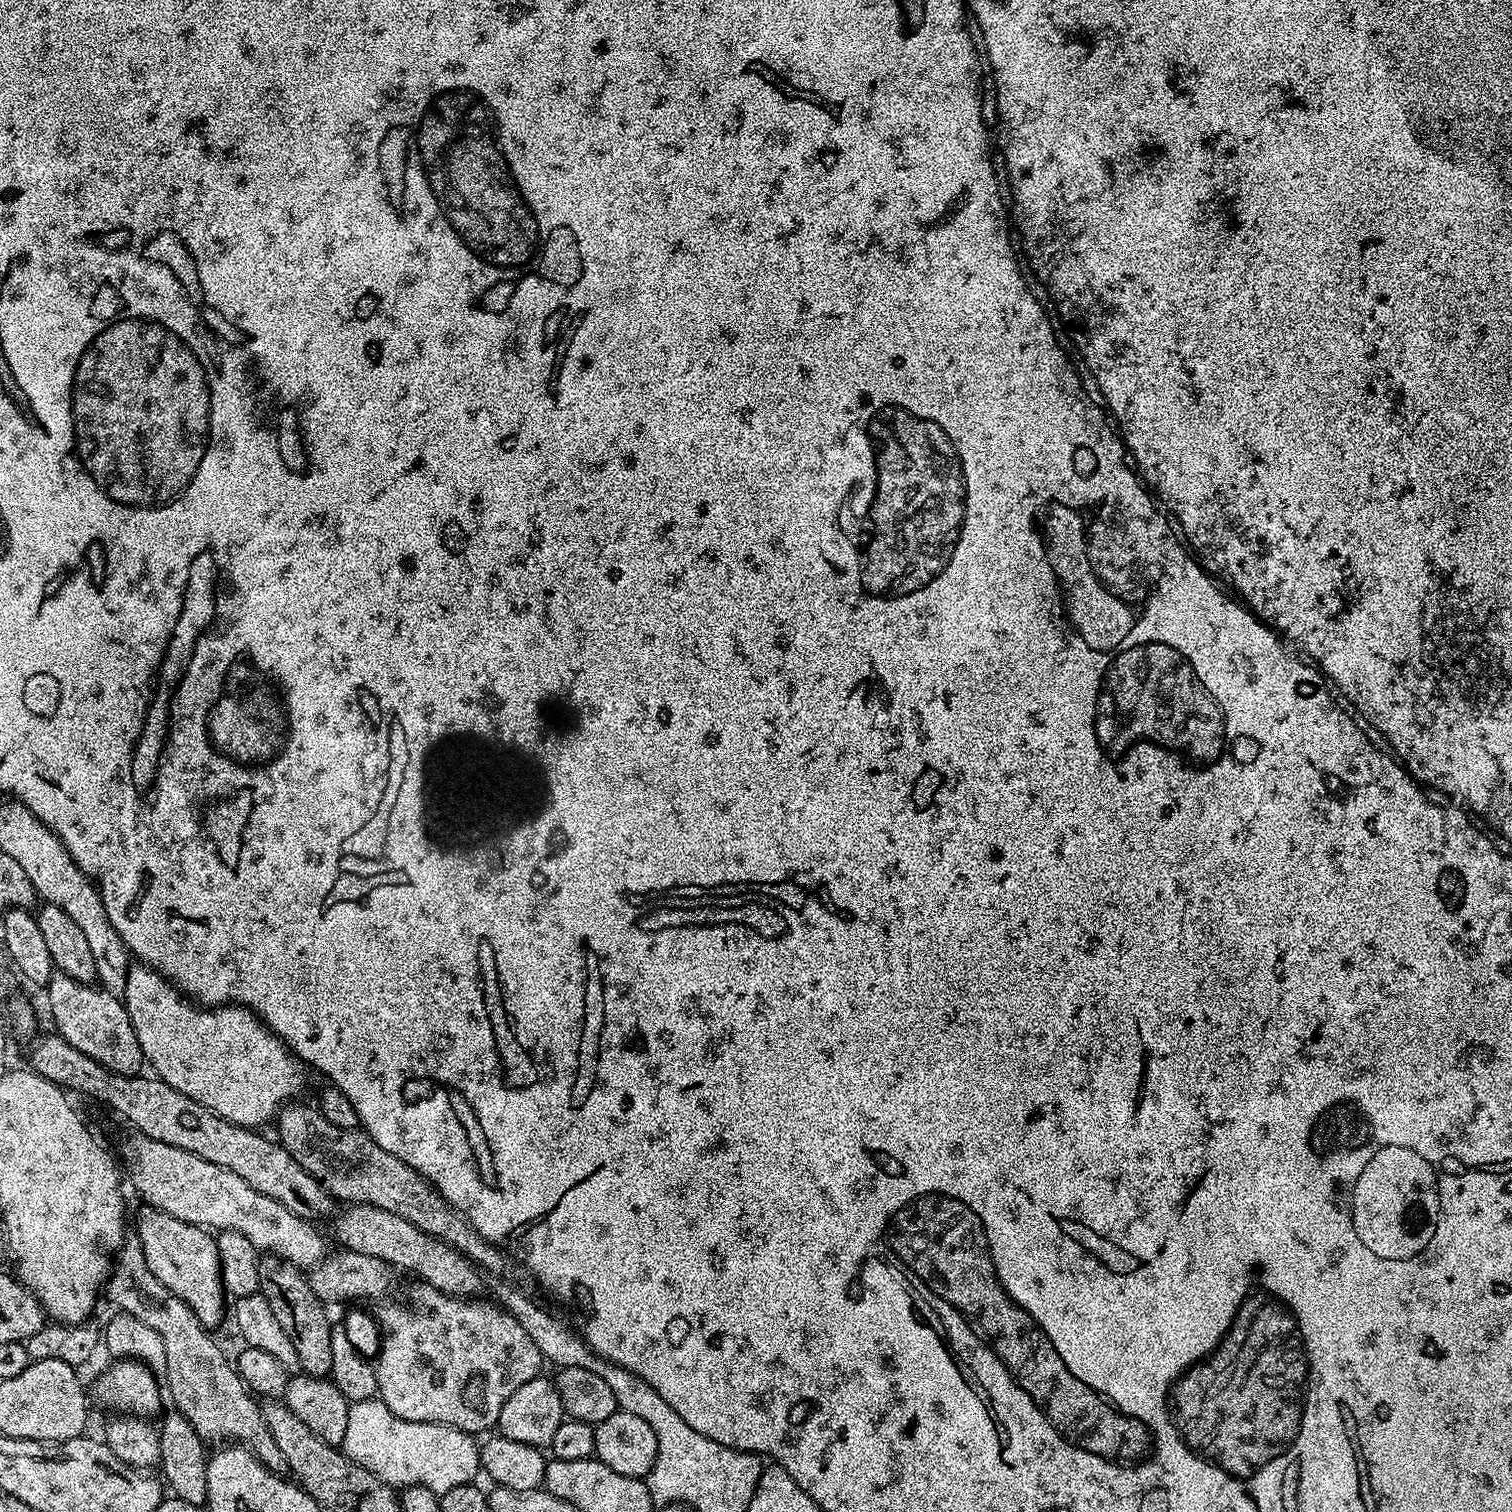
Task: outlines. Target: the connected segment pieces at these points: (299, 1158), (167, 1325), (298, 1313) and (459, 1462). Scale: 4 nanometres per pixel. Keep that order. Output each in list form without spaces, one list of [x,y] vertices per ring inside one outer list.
[[[300,1103],[285,1105],[277,1115],[276,1134],[278,1142],[337,1201],[345,1205],[369,1204],[378,1210],[390,1210],[398,1218],[406,1218],[431,1236],[437,1236],[451,1248],[456,1248],[477,1268],[488,1274],[500,1274],[510,1263],[504,1249],[486,1242],[468,1224],[460,1213],[455,1212],[442,1198],[442,1194],[418,1170],[406,1166],[402,1158],[394,1158],[390,1150],[382,1150],[363,1129],[344,1128],[326,1120],[319,1109],[300,1106]]]
[[[125,1239],[115,1253],[106,1285],[106,1300],[107,1296],[110,1303],[117,1304],[119,1311],[138,1318],[138,1322],[146,1322],[146,1326],[162,1334],[166,1349],[166,1370],[162,1374],[168,1382],[167,1395],[168,1392],[172,1395],[171,1407],[187,1418],[205,1442],[239,1442],[272,1472],[285,1471],[282,1450],[278,1450],[266,1426],[257,1397],[241,1380],[233,1361],[231,1364],[224,1357],[212,1337],[215,1335],[194,1318],[194,1310],[154,1278],[150,1266],[146,1266],[146,1254],[139,1239]]]
[[[267,1254],[261,1255],[258,1274],[260,1295],[266,1298],[266,1302],[270,1302],[274,1318],[278,1318],[282,1330],[290,1334],[290,1342],[294,1342],[294,1350],[298,1350],[300,1372],[305,1376],[327,1377],[330,1373],[330,1338],[334,1324],[333,1321],[328,1321],[329,1309],[318,1298],[318,1294],[314,1294],[307,1275],[289,1260]]]
[[[378,1398],[363,1400],[350,1407],[350,1418],[346,1418],[346,1438],[342,1451],[359,1468],[373,1472],[386,1485],[396,1490],[406,1488],[428,1488],[431,1492],[441,1493],[454,1490],[454,1486],[471,1484],[481,1475],[480,1449],[476,1444],[477,1437],[471,1432],[463,1432],[454,1426],[445,1424],[427,1424],[426,1422],[410,1422],[406,1418],[398,1418],[390,1410],[390,1406],[383,1404]]]

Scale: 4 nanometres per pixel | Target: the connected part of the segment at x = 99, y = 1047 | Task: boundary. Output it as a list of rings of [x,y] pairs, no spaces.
[[[53,971],[50,982],[46,985],[48,992],[48,1012],[52,1015],[55,1035],[66,1038],[74,1050],[82,1050],[89,1058],[94,1058],[102,1066],[118,1074],[135,1076],[145,1067],[142,1046],[138,1044],[138,1034],[130,1022],[128,1008],[123,999],[110,994],[105,988],[95,983],[83,984],[66,974]]]

